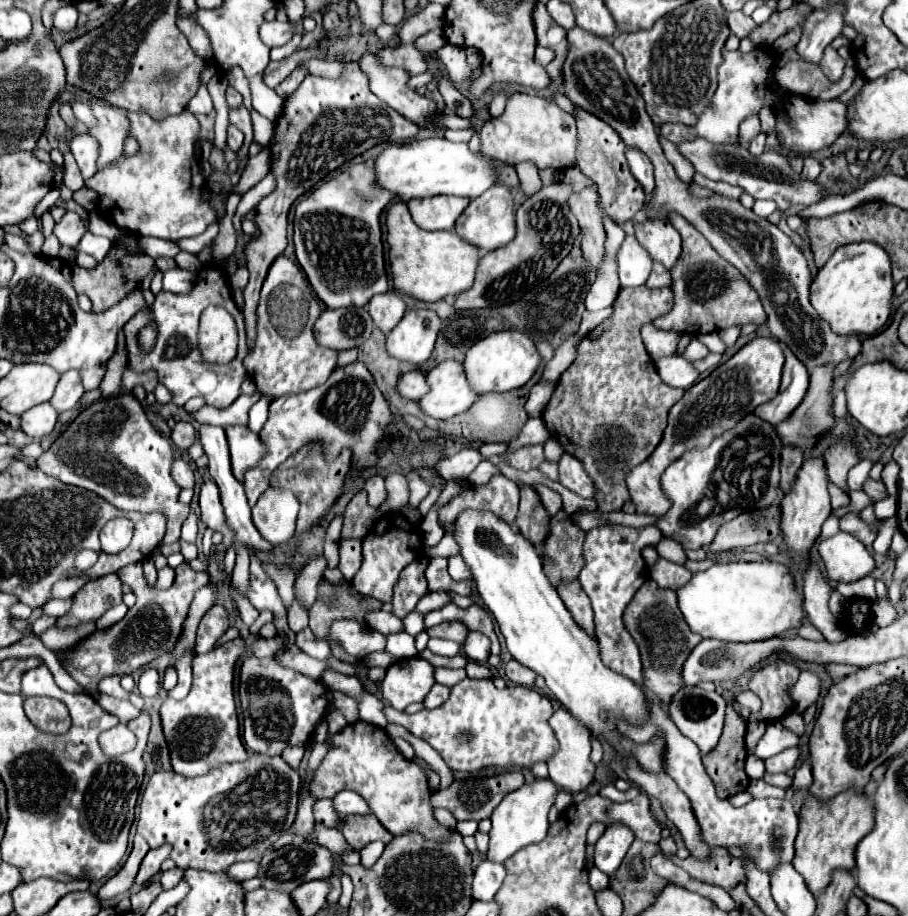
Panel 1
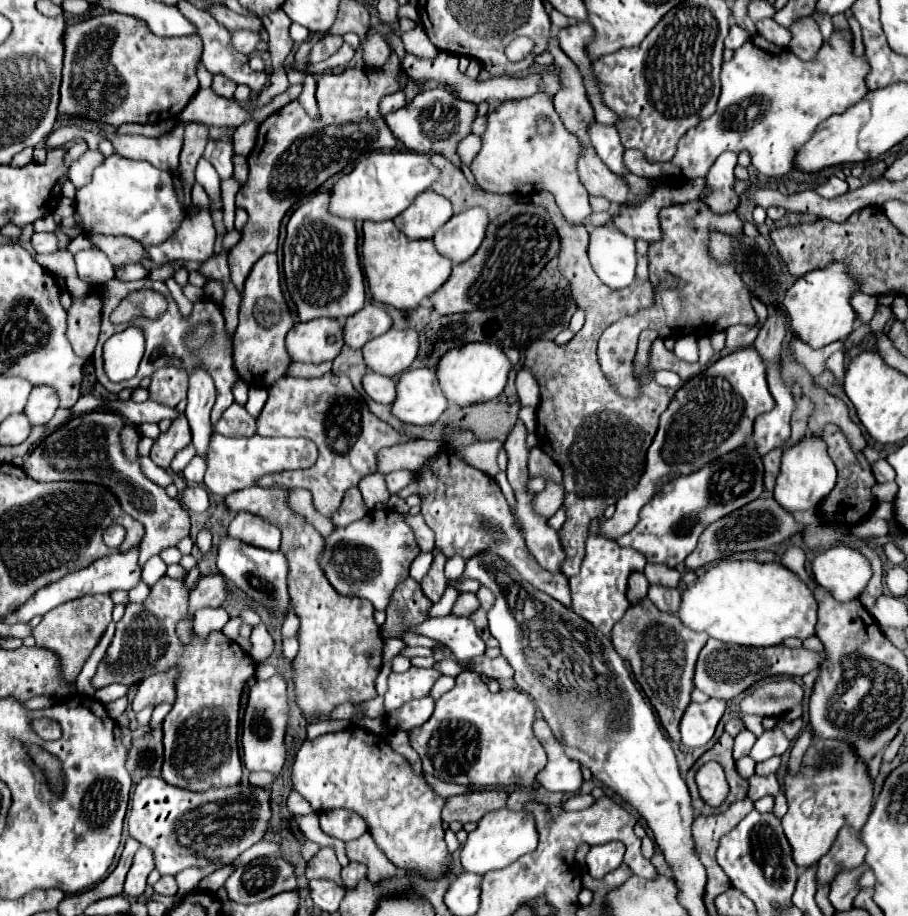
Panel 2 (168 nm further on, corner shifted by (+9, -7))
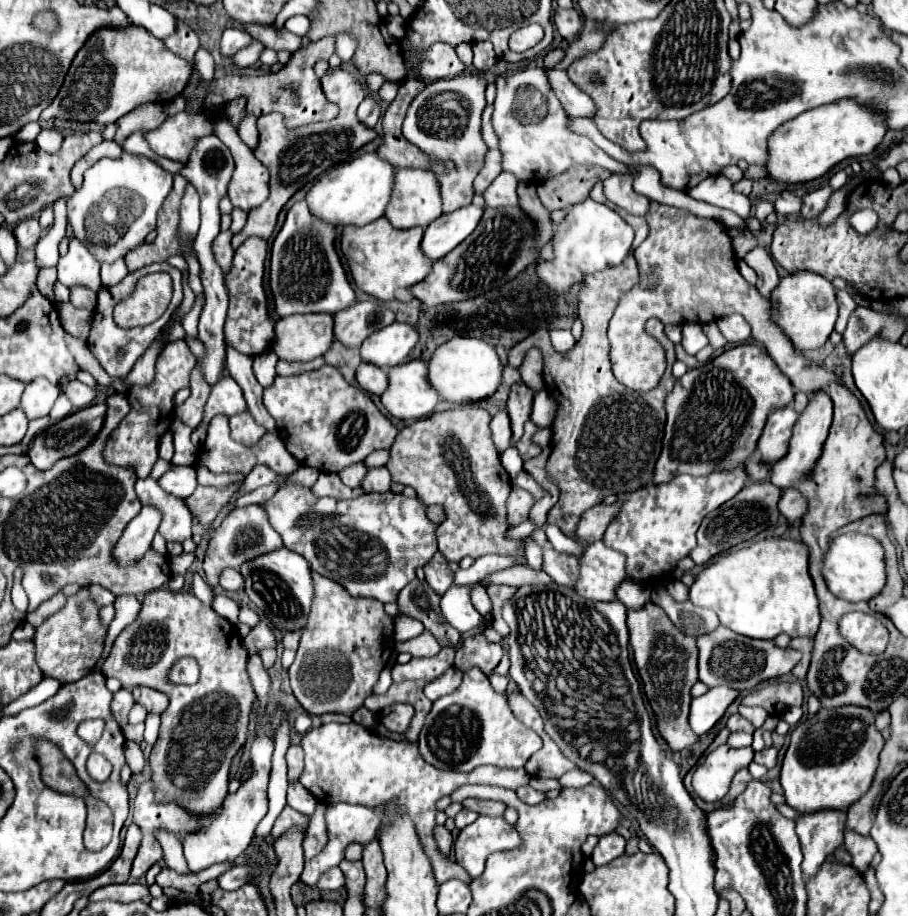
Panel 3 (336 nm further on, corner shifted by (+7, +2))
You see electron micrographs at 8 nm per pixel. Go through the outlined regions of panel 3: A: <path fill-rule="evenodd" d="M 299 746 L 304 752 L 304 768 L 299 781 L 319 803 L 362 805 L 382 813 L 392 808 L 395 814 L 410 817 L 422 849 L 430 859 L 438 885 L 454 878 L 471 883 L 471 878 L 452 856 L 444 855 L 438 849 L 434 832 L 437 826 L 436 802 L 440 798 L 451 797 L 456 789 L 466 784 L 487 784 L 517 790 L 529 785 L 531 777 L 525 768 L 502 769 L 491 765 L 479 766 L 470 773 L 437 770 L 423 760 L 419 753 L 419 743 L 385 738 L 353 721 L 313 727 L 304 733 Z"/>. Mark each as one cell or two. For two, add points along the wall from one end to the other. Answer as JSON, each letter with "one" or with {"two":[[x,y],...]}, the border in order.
{"A":"one"}

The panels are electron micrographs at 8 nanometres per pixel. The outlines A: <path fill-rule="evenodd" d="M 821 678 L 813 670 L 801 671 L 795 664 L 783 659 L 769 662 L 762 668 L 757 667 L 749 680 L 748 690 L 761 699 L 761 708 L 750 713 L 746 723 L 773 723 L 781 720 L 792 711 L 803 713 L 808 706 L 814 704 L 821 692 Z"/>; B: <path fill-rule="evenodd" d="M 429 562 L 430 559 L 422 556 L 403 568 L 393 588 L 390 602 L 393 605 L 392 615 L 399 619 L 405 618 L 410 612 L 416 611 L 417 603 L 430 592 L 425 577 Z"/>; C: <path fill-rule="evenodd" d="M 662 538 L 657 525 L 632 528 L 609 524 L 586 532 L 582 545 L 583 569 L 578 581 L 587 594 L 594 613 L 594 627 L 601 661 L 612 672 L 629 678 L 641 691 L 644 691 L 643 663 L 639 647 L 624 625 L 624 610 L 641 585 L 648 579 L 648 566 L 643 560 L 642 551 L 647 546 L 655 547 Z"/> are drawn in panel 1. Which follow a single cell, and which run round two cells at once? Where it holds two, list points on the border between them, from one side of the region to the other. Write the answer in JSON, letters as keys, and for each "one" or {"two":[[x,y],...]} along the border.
{"A":{"two":[[802,671],[789,691],[796,710]]},"B":"one","C":"one"}

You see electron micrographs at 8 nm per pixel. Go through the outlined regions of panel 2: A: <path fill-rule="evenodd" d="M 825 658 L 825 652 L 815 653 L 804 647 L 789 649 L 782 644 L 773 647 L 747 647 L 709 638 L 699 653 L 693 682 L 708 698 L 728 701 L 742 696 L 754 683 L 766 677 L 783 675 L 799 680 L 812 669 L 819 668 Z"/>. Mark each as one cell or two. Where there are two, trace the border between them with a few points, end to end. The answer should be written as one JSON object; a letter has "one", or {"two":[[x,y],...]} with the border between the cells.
{"A":"one"}

